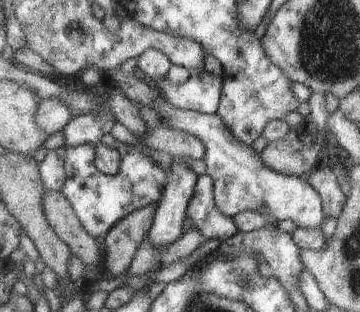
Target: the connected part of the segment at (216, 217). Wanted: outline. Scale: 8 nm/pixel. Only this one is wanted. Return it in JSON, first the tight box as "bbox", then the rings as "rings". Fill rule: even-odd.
{"bbox":[185,174,231,239],"rings":[[[207,174],[196,176],[193,195],[187,203],[185,218],[191,221],[191,229],[197,229],[206,239],[218,239],[230,229],[231,219],[213,201],[212,179]]]}

